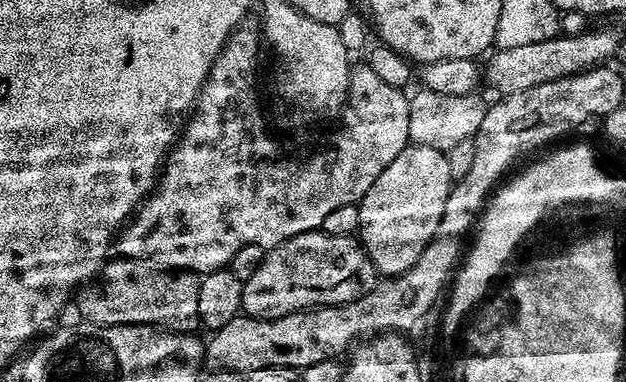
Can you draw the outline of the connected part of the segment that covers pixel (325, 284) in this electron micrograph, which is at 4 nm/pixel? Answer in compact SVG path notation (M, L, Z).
M322 229L292 236L267 249L263 262L244 283L241 313L248 318L279 318L297 310L343 306L374 289L380 275L361 241L354 236L328 236Z

